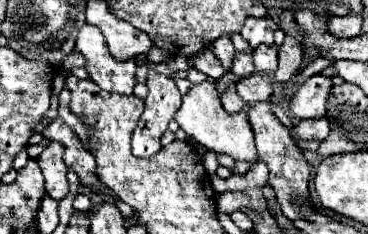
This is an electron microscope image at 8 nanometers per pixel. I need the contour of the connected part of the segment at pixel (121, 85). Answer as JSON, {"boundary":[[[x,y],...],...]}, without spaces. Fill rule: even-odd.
{"boundary":[[[84,25],[78,31],[76,49],[84,55],[88,77],[110,93],[130,95],[136,85],[136,59],[128,59],[126,63],[116,61],[102,37],[100,29],[94,25]]]}

